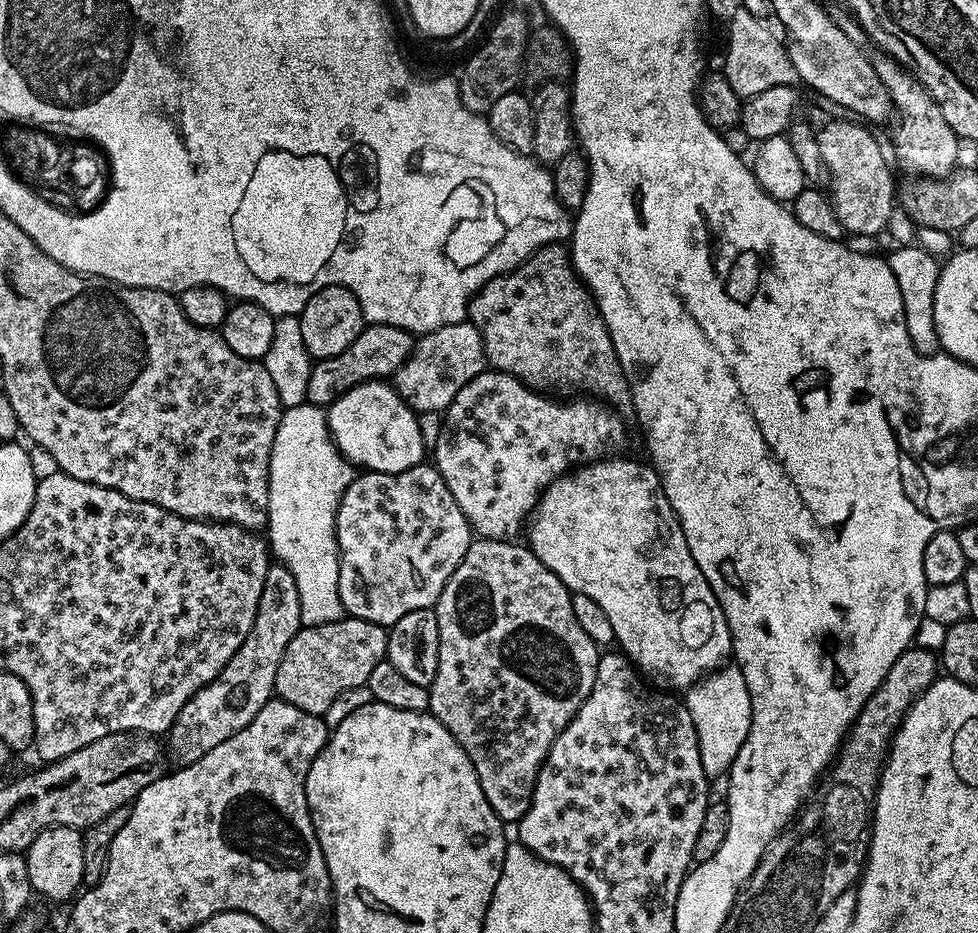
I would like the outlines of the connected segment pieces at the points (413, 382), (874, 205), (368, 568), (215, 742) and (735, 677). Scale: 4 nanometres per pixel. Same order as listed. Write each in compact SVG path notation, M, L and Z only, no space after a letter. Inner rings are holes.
M471 322L447 324L433 332L423 333L415 341L412 357L396 371L394 387L413 412L440 414L448 409L450 402L454 402L458 390L485 368L484 343L476 327Z
M844 118L844 119L848 119L848 120L832 120L832 121L830 121L829 124L826 125L824 129L821 127L819 129L819 131L817 131L817 134L816 134L816 140L817 140L817 142L820 143L820 149L822 150L822 162L826 162L826 166L828 167L828 179L830 181L830 195L832 197L832 205L834 206L834 214L838 214L838 222L842 222L842 226L844 227L845 233L852 235L852 232L853 232L853 234L856 235L856 236L876 236L876 235L879 234L880 231L883 230L884 227L887 226L888 223L891 222L891 220L892 220L892 207L895 209L897 207L897 204L898 204L898 184L895 184L895 182L892 181L893 165L890 163L890 160L889 160L890 165L888 165L888 160L887 160L886 157L884 157L883 146L880 145L879 142L876 141L875 138L872 137L871 134L868 133L867 130L863 128L863 126L865 127L865 125L863 123L857 122L855 119L852 119L852 118Z
M421 462L401 472L361 471L350 482L346 494L342 494L336 515L340 551L338 594L345 613L366 622L391 626L402 614L410 614L410 610L432 608L473 539L472 527L458 502L454 502L454 494L450 494L440 471L431 463Z
M279 562L269 563L266 570L266 582L262 582L262 598L258 598L258 614L254 614L254 626L250 626L250 634L246 634L246 642L242 642L242 646L238 646L236 653L230 658L230 662L226 662L226 666L215 676L209 684L202 690L198 690L186 702L186 706L182 706L182 710L178 714L175 724L168 729L166 733L166 752L170 757L173 765L183 766L185 764L193 764L198 762L198 758L202 758L206 754L210 754L210 750L214 750L214 746L222 746L222 742L226 742L226 738L230 738L234 734L238 734L238 730L242 730L250 723L258 714L258 710L262 710L262 706L266 706L266 702L273 699L276 691L276 679L278 678L278 666L282 662L282 654L286 654L286 646L290 646L290 638L294 638L294 634L298 634L301 630L302 618L302 602L298 602L298 582L294 582L294 574L290 574L287 566Z
M735 666L718 668L687 689L686 696L690 718L698 734L704 773L709 778L727 777L728 770L732 767L738 750L742 750L742 742L746 742L746 734L752 725L750 690L746 690L746 678L742 678L739 668Z

